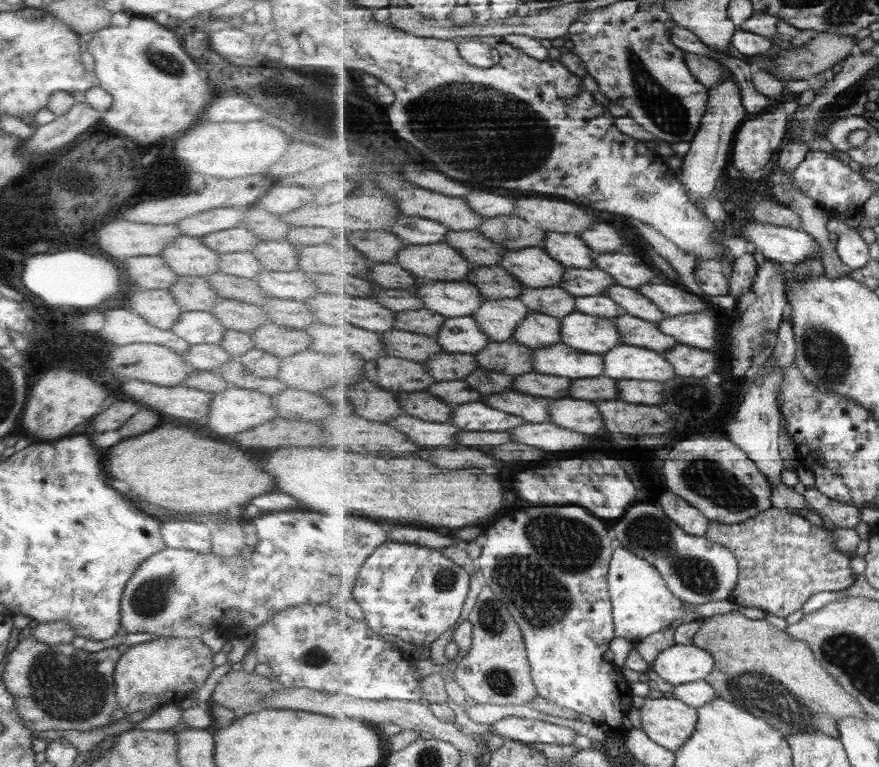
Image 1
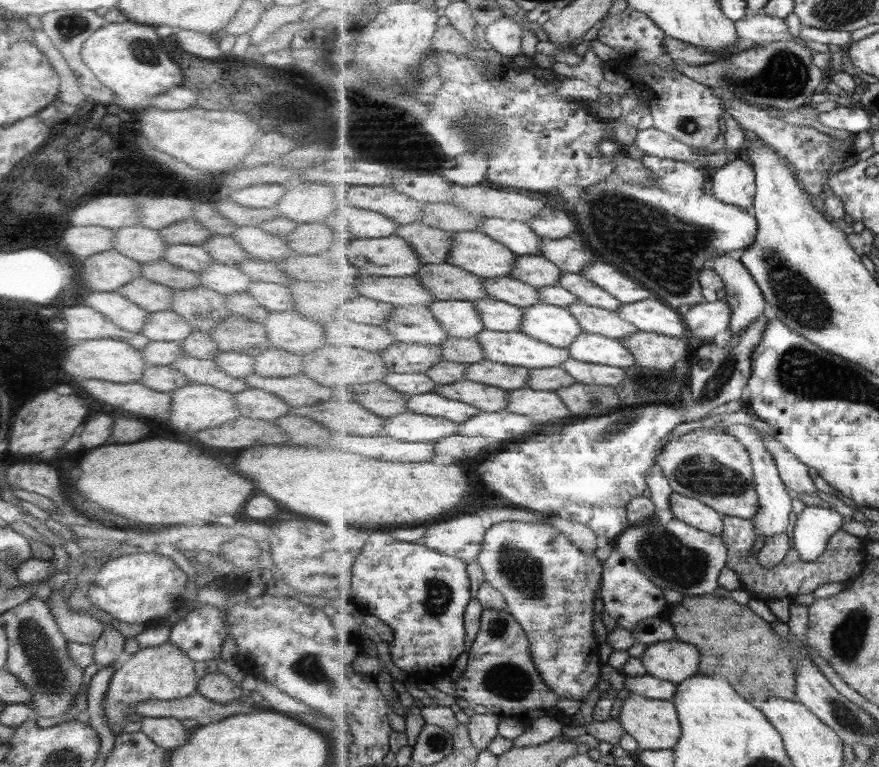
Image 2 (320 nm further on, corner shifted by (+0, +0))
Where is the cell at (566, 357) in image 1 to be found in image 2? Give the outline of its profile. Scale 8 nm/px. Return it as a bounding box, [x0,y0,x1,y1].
[476,330,571,368]

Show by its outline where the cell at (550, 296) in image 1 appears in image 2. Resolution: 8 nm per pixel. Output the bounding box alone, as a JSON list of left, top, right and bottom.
[484,277,542,309]

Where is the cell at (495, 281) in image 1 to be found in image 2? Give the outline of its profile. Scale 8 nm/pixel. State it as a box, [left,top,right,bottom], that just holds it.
[414,264,487,300]

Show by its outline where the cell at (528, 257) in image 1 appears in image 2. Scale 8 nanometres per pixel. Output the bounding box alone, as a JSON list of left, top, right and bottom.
[449,232,519,278]

